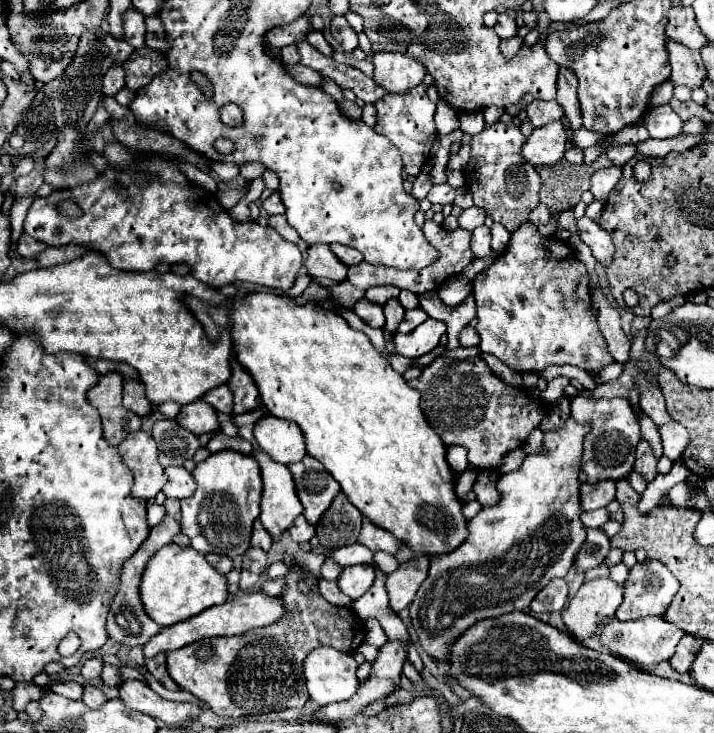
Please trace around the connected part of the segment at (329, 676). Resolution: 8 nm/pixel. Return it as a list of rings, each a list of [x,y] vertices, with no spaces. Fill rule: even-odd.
[[[319,647],[307,655],[305,679],[309,697],[325,707],[335,701],[345,701],[357,691],[357,663],[351,653],[339,653],[333,647]]]

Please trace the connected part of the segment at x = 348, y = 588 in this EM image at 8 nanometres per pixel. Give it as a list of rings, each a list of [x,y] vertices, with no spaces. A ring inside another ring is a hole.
[[[351,565],[345,567],[339,577],[341,591],[351,597],[359,599],[375,581],[375,569],[371,565]]]

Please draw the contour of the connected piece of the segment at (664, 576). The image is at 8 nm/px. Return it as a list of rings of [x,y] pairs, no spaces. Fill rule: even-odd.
[[[647,559],[631,569],[629,579],[625,581],[625,599],[615,615],[621,621],[665,615],[677,591],[677,577],[661,561]]]

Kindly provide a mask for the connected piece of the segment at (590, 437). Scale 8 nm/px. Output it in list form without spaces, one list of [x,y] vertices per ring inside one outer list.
[[[573,397],[571,415],[577,421],[593,423],[593,429],[585,437],[585,451],[581,461],[581,483],[599,483],[605,479],[623,479],[635,463],[635,447],[641,441],[639,421],[627,399],[595,399]]]

